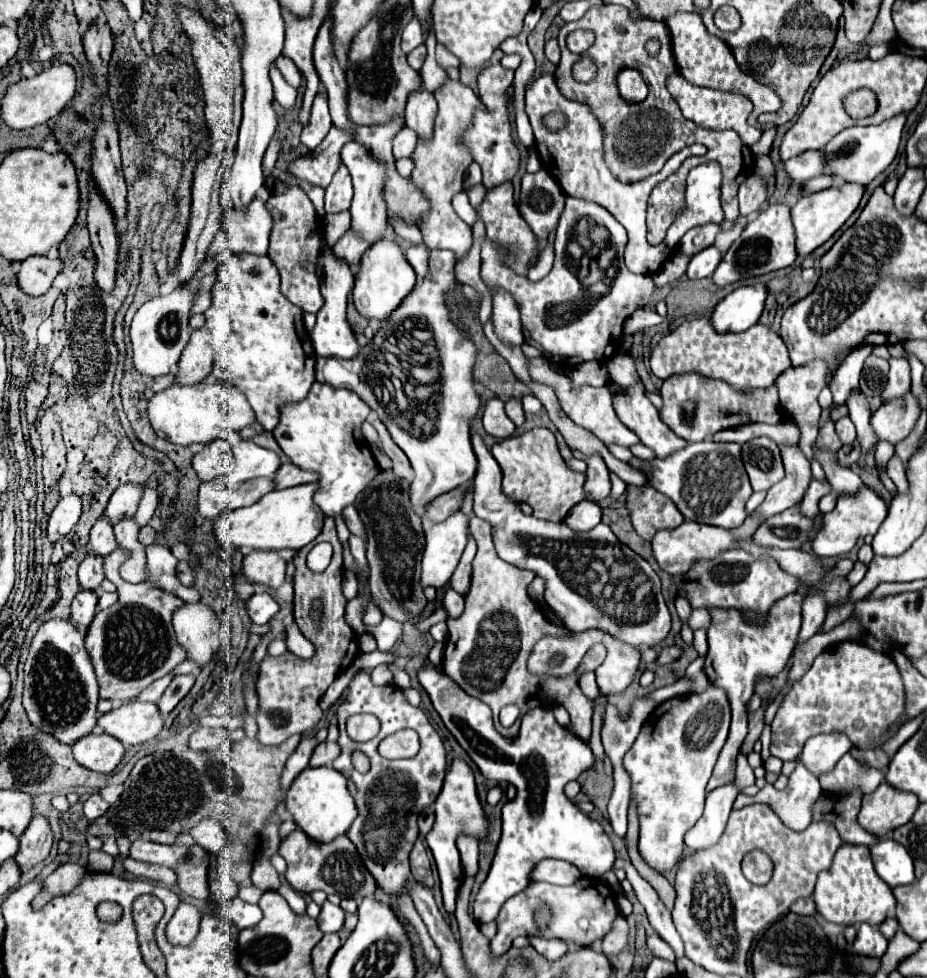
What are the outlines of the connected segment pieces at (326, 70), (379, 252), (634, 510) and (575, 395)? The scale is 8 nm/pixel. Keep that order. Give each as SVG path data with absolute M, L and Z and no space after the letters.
M329 13L325 17L325 23L321 23L315 47L313 47L313 65L319 73L321 83L327 89L329 95L329 111L333 125L337 127L355 127L347 117L347 83L345 73L333 55L333 39L329 39Z
M379 239L369 247L361 261L359 261L359 271L355 275L355 287L353 287L353 301L357 311L367 317L367 319L385 319L399 303L411 293L415 287L415 271L405 259L405 253L401 245L393 239Z
M627 485L627 511L639 537L651 541L661 529L675 529L685 519L671 499L649 485Z
M527 357L527 367L529 367L529 375L533 375L537 379L537 383L545 383L547 387L553 387L553 391L557 391L557 397L561 399L561 405L563 405L563 411L577 423L581 425L583 429L591 431L597 439L601 439L603 443L617 443L617 445L623 445L623 447L631 447L631 445L637 445L639 439L637 435L627 429L619 417L615 415L615 409L611 405L611 395L607 391L607 387L591 387L591 385L581 385L581 387L573 387L573 381L567 377L567 375L561 375L561 373L555 373L551 371L549 363L543 359L543 357L535 357L535 359L529 359Z

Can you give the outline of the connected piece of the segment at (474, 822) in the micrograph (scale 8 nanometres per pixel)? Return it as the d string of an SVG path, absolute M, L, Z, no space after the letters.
M455 757L451 767L447 769L445 781L443 781L443 789L439 793L439 797L435 799L435 825L433 829L427 833L427 843L429 849L435 857L437 869L439 869L439 879L441 879L441 891L443 891L443 901L445 901L445 909L447 911L455 911L455 897L457 897L457 837L459 835L472 835L481 840L487 835L489 823L487 817L483 813L483 807L479 803L477 797L477 789L475 789L475 777L471 767Z

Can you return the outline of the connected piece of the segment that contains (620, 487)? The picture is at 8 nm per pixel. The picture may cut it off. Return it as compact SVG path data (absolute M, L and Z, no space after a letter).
M609 471L609 479L611 479L611 499L619 499L625 493L625 483L613 471Z

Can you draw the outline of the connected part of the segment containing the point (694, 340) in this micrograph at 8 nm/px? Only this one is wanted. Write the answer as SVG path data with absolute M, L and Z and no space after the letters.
M709 319L683 321L669 335L665 335L651 353L651 371L659 379L667 379L675 373L697 371L711 379L723 379L735 389L765 389L789 367L791 361L783 339L775 331L759 323L743 333L721 335L711 327Z

